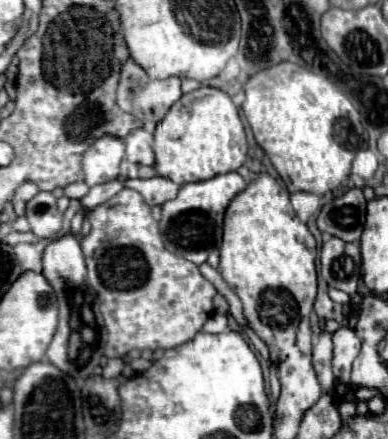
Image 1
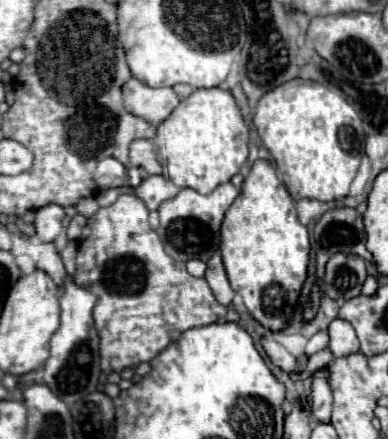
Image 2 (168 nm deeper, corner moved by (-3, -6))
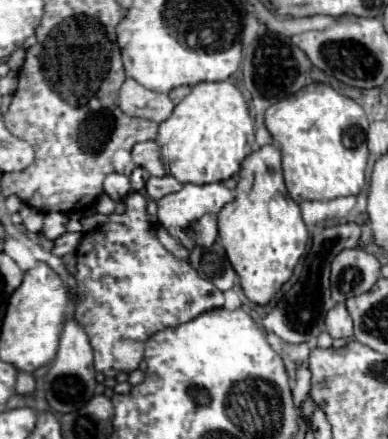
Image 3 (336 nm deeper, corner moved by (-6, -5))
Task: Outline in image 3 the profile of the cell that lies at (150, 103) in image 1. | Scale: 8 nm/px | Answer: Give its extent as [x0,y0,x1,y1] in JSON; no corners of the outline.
[120,79,174,123]

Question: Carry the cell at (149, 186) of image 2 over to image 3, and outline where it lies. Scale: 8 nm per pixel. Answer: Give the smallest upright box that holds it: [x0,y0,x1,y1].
[146,175,182,201]

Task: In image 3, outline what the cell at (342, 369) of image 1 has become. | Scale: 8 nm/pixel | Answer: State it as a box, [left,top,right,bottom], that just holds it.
[326,305,354,339]

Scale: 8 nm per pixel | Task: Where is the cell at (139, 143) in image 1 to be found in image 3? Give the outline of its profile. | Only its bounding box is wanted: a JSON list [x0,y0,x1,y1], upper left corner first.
[132,141,166,177]

